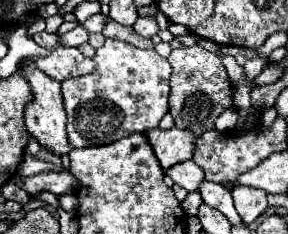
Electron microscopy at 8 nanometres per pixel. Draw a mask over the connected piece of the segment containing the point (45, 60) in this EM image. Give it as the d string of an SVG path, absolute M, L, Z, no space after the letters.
M56 47L48 57L32 57L28 61L56 81L88 75L94 69L94 63L74 47Z

